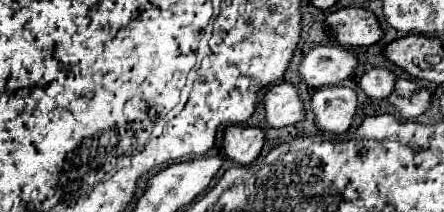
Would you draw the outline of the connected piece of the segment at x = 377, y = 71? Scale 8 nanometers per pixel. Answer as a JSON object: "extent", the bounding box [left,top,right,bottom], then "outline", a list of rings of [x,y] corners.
{"extent":[358,68,396,100],"outline":[[[372,68],[358,78],[358,84],[366,96],[382,100],[388,98],[390,92],[394,92],[394,80],[396,76],[388,68]]]}

